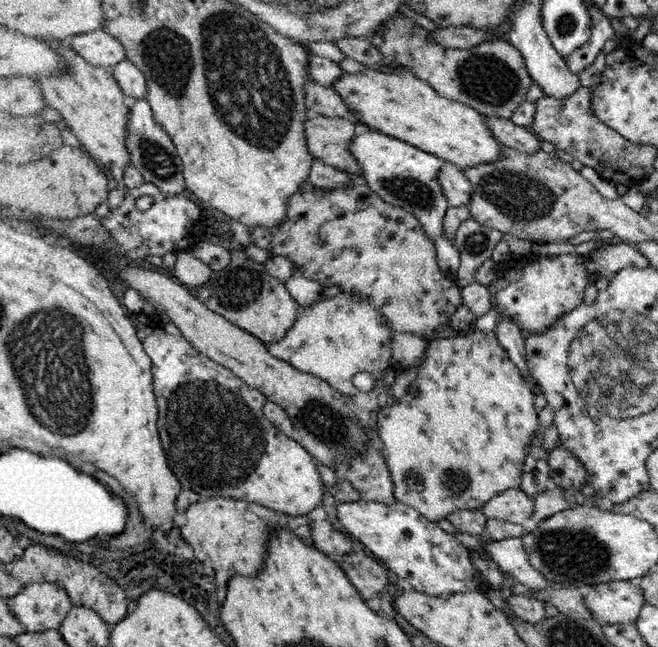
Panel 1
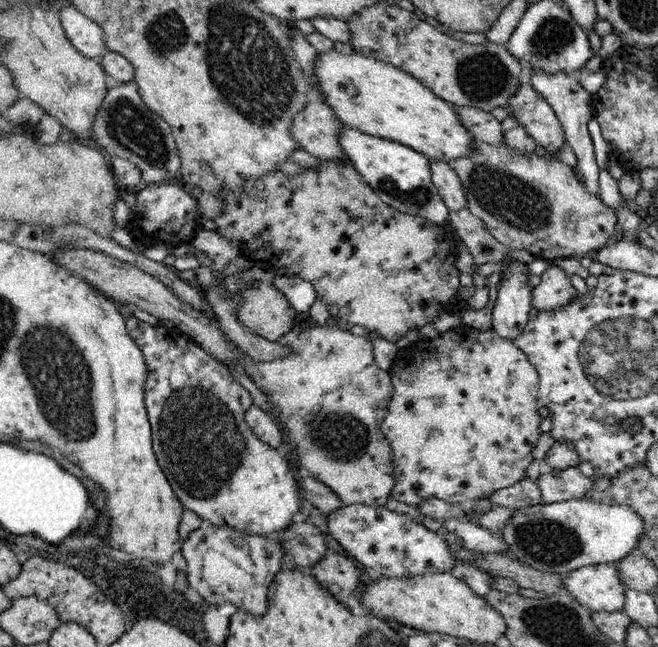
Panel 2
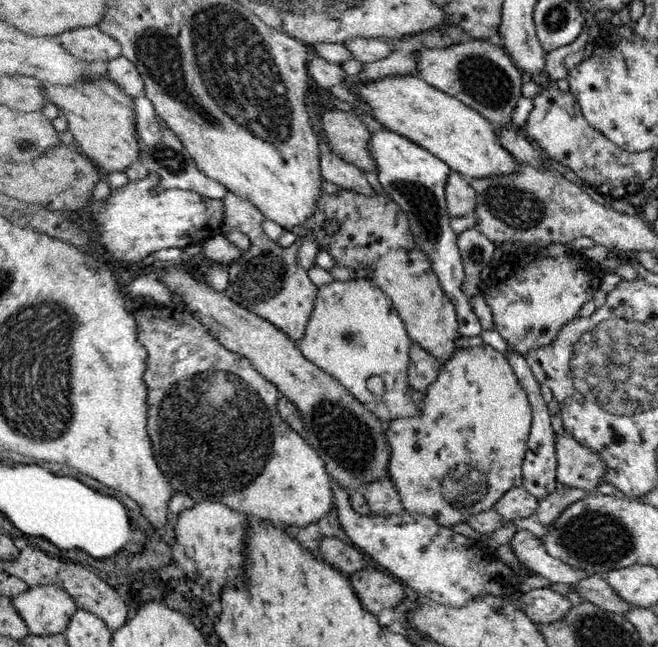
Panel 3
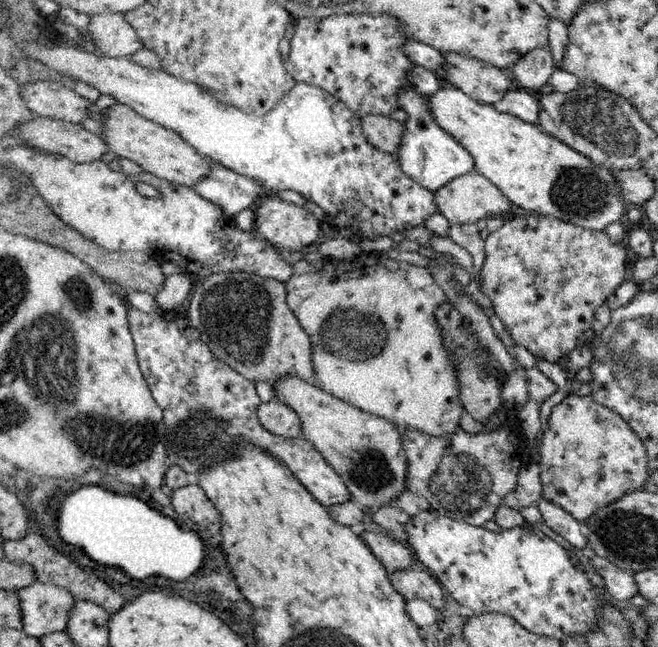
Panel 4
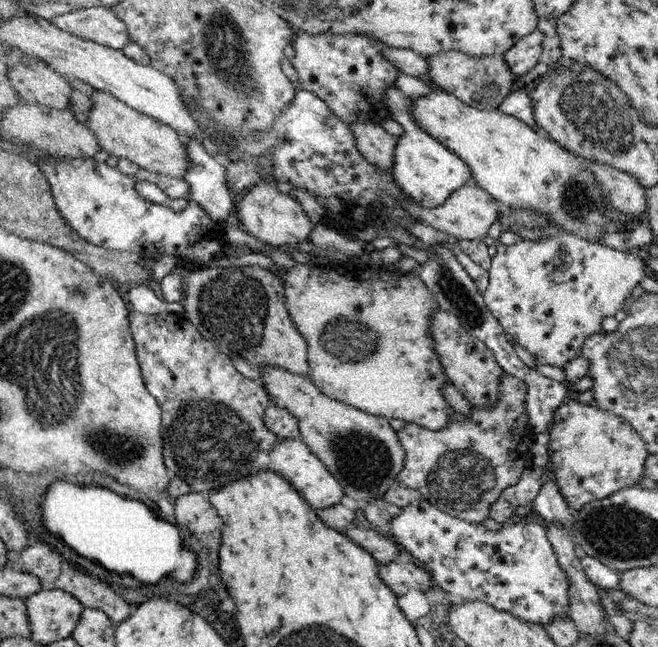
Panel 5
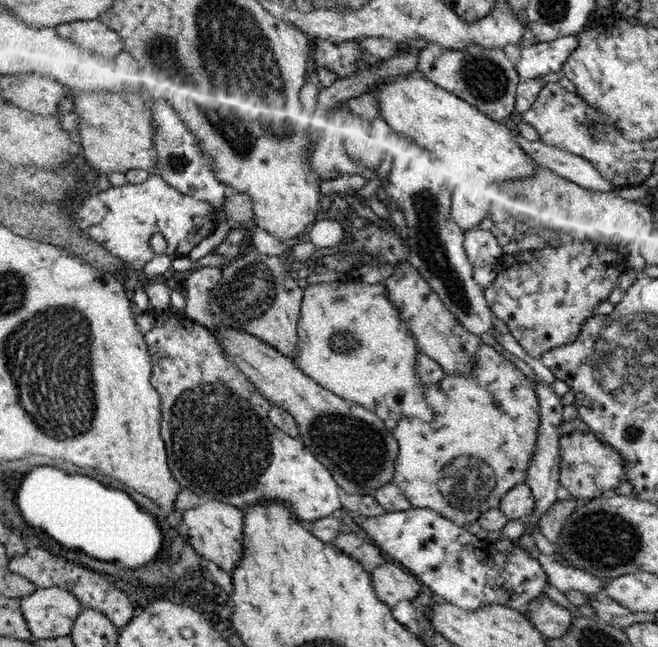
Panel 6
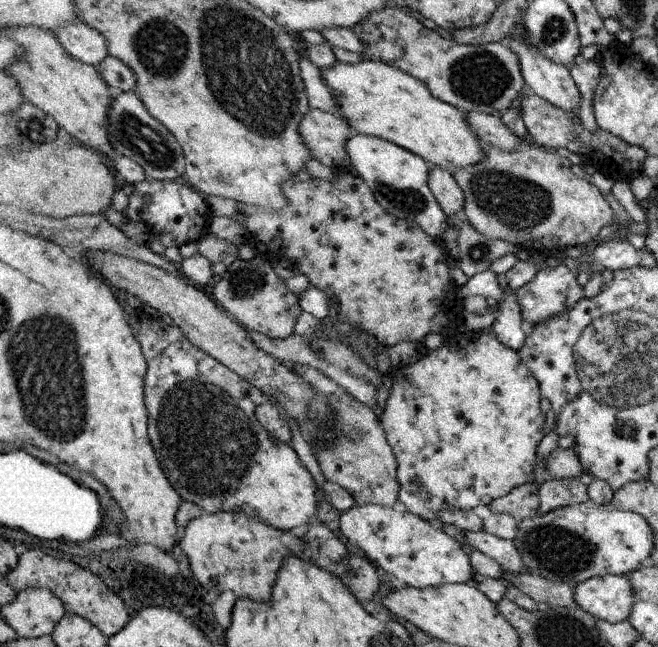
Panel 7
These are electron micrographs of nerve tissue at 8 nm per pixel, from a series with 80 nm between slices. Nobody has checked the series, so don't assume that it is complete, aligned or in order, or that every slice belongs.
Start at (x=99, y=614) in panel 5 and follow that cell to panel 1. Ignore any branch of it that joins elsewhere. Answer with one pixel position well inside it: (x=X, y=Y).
(x=84, y=631)

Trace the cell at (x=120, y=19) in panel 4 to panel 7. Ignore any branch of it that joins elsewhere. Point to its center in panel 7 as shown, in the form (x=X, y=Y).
(x=87, y=44)

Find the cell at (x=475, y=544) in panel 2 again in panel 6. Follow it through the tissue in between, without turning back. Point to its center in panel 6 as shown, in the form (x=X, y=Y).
(x=560, y=575)

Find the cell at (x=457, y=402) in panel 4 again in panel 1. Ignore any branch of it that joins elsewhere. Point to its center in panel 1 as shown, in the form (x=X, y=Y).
(x=335, y=339)

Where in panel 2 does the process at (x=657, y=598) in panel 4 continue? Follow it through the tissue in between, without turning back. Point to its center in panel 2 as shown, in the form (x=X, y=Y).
(x=601, y=588)

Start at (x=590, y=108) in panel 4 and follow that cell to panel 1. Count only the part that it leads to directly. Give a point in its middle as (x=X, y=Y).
(x=568, y=123)

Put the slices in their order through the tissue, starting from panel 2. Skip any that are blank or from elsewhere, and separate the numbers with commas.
2, 7, 1, 3, 6, 5, 4

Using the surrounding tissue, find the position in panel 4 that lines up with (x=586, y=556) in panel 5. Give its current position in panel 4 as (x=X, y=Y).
(x=589, y=560)

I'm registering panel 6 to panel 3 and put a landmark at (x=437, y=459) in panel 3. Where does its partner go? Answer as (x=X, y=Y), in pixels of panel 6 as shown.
(x=439, y=455)

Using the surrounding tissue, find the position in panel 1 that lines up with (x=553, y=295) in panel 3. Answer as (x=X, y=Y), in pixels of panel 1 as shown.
(x=555, y=286)

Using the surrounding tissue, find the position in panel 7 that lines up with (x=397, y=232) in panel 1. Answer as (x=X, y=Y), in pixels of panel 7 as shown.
(x=398, y=245)

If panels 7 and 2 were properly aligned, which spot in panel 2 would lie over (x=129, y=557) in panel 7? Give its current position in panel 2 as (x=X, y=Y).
(x=128, y=562)

